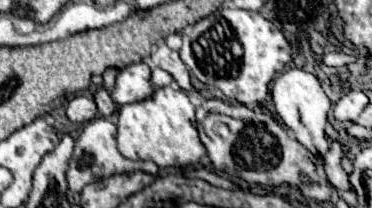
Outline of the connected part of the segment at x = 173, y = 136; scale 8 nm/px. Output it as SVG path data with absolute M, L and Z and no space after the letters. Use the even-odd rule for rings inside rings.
M156 88L154 98L120 106L118 112L118 148L120 154L130 160L152 160L160 168L184 168L198 164L206 156L206 148L198 138L194 104L185 91L172 88Z

